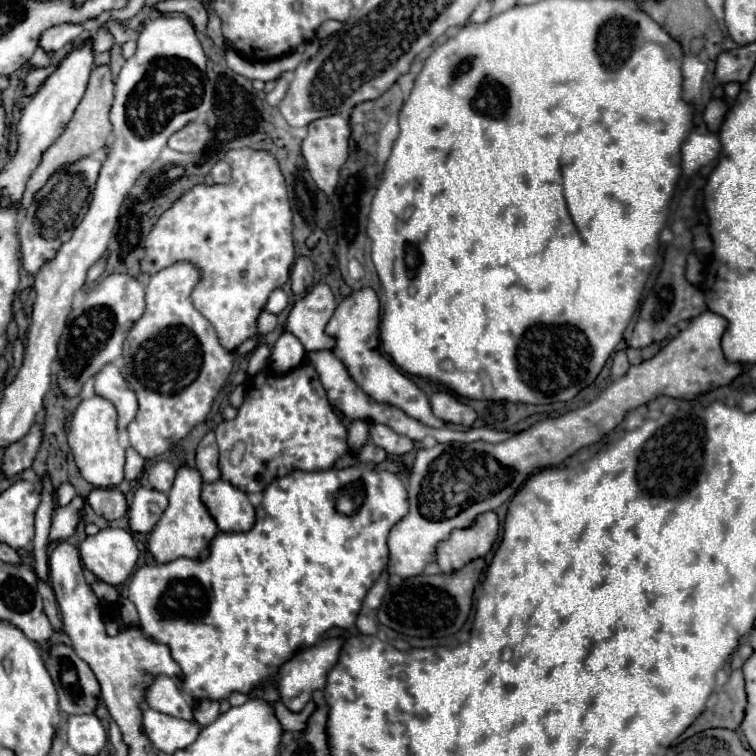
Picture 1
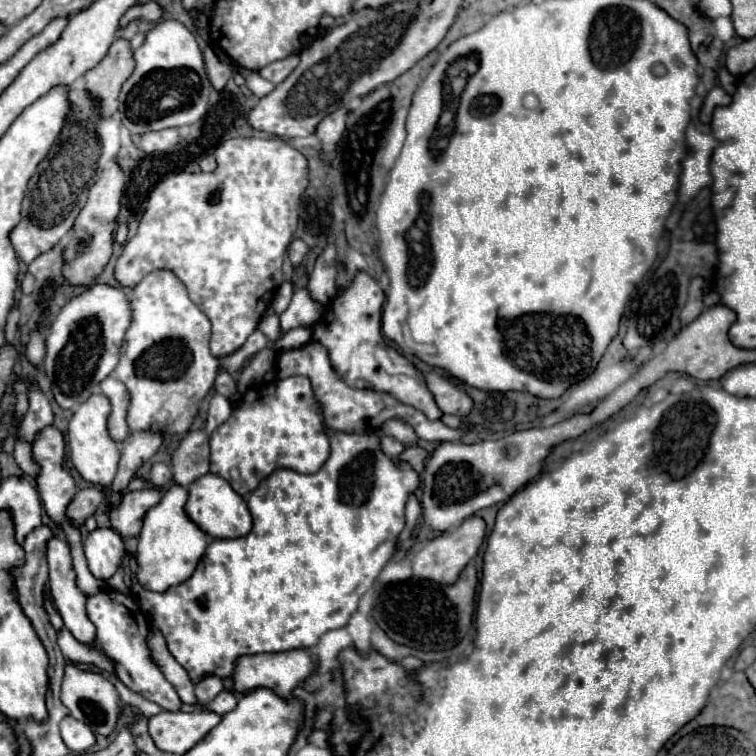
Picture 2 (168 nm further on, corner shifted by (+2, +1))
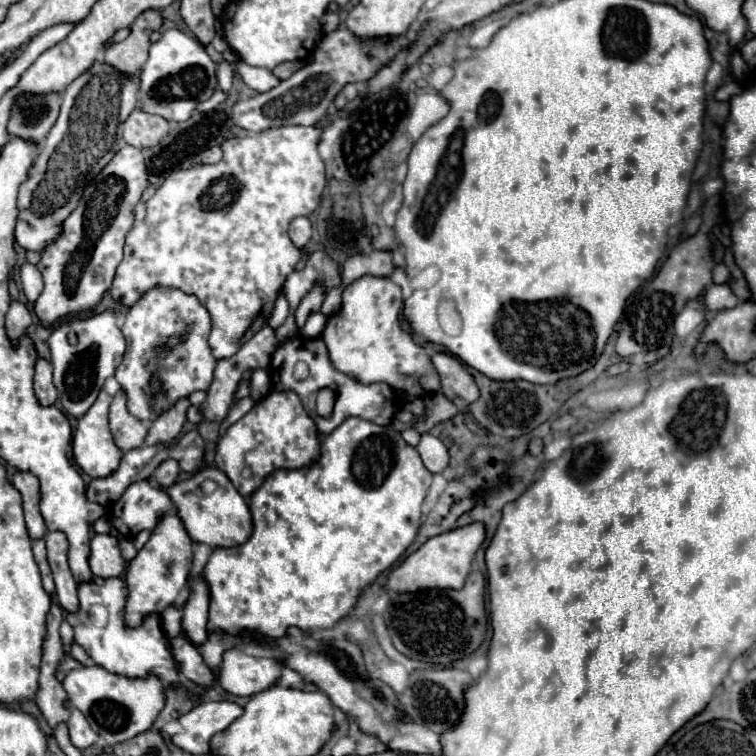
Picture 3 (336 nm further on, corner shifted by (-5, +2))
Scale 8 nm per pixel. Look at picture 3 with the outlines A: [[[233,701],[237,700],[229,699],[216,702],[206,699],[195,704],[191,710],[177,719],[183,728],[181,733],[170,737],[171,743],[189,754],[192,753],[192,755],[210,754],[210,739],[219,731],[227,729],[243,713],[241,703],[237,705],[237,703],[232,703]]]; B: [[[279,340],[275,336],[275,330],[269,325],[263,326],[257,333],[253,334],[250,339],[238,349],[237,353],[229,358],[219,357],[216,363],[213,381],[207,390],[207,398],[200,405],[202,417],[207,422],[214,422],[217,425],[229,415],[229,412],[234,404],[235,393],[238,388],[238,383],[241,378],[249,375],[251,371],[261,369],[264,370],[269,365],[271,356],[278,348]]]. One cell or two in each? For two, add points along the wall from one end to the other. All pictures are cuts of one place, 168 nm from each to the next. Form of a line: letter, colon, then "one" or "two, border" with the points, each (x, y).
A: one
B: one

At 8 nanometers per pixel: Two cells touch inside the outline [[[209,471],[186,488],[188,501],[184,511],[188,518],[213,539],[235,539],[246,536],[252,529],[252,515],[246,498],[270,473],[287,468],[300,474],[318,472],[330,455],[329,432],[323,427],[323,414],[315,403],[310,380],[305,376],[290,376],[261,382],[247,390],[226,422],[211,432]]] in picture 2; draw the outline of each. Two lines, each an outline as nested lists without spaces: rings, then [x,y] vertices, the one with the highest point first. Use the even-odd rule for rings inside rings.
[[[290,376],[261,382],[247,390],[226,422],[211,432],[209,471],[222,476],[241,497],[248,498],[270,473],[287,468],[300,474],[318,472],[330,455],[329,432],[323,427],[323,414],[315,403],[310,380],[305,376]]]
[[[208,471],[208,474],[199,476],[192,484],[189,484],[186,491],[188,501],[186,501],[184,511],[210,540],[240,538],[246,536],[252,529],[252,515],[248,511],[246,498],[237,494],[222,476]]]

